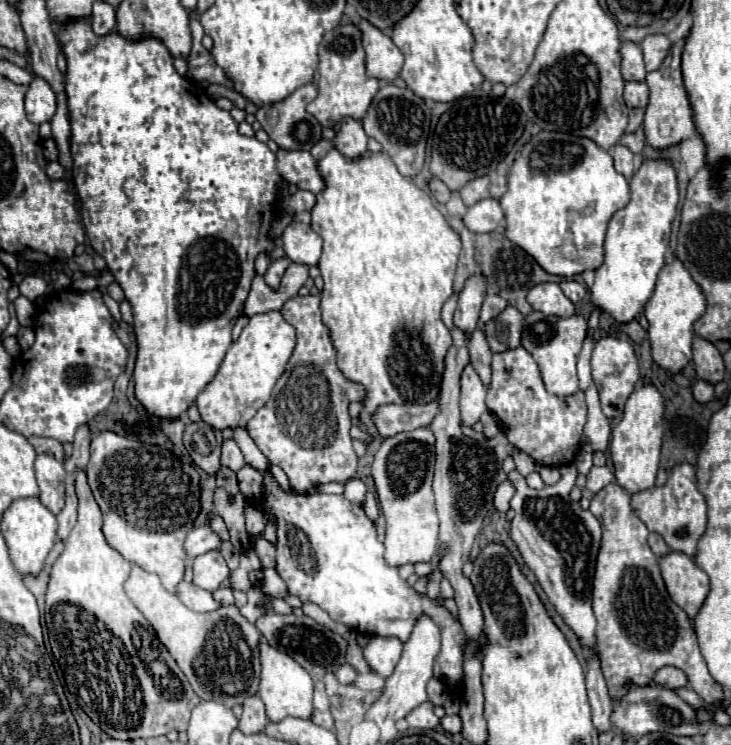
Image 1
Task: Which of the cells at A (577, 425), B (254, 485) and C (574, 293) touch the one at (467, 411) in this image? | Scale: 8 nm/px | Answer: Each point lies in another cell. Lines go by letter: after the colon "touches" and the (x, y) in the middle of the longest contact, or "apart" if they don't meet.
A: touches (485, 400)
B: apart
C: apart

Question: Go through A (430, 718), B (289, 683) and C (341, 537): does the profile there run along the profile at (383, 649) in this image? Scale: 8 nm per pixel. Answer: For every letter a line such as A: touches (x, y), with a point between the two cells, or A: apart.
A: apart
B: apart
C: touches (388, 636)

